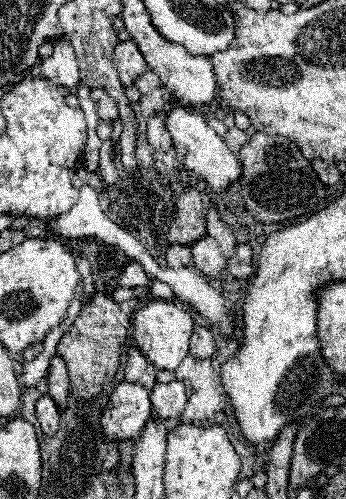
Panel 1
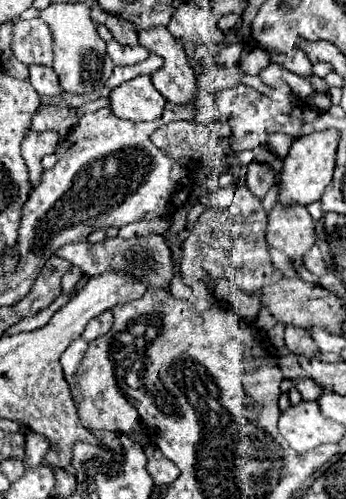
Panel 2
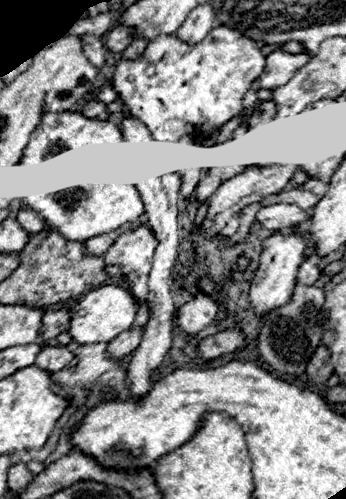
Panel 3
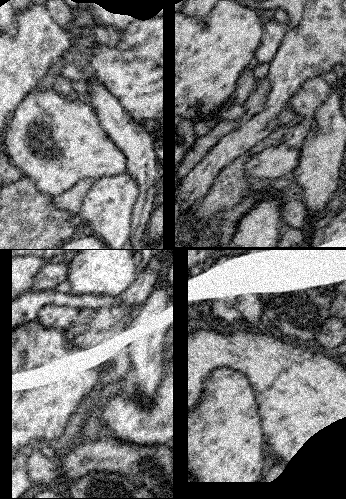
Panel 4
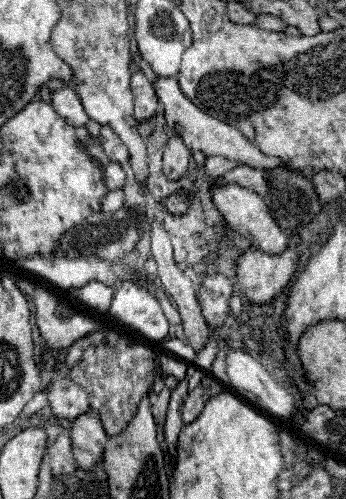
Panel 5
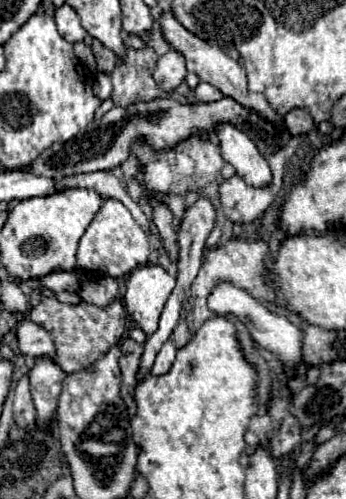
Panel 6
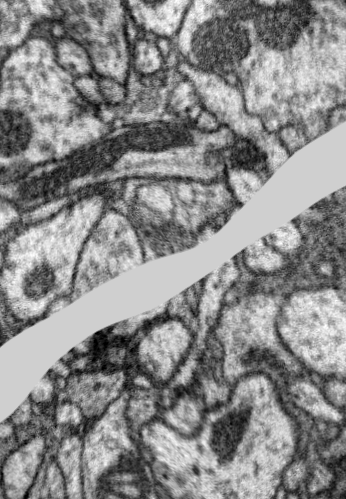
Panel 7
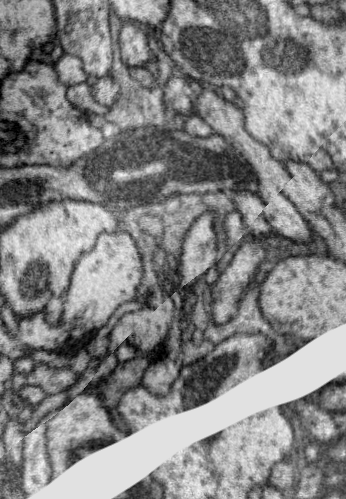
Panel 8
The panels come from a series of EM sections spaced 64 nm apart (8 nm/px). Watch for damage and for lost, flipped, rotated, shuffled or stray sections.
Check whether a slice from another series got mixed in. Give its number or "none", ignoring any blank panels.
2

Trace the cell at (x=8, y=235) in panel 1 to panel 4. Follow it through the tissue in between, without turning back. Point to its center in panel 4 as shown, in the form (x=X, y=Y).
(x=62, y=87)

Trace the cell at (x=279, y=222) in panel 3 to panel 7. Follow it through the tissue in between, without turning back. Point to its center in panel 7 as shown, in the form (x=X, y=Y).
(x=183, y=98)

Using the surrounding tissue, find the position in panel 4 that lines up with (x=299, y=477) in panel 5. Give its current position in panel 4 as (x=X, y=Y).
(x=59, y=460)

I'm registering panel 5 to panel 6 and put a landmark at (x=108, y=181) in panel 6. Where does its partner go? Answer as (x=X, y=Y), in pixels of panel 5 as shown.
(x=129, y=265)

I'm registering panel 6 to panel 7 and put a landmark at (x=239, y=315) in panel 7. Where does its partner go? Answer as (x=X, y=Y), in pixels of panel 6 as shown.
(x=216, y=260)

